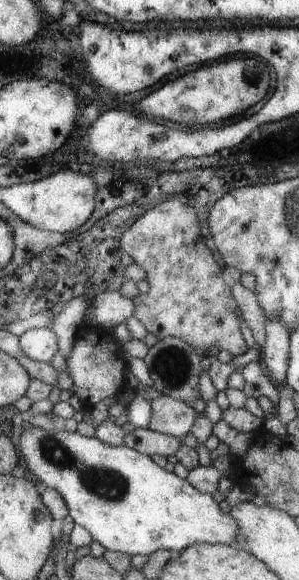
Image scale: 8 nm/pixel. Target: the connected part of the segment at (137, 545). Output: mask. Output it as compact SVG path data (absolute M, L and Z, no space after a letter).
M27 423L16 445L22 466L35 476L43 487L53 488L64 499L73 522L85 528L105 550L148 555L157 550L181 551L195 542L225 544L240 550L245 547L236 540L238 527L230 514L223 514L210 495L199 493L189 482L157 466L149 456L130 447L112 446L95 436L85 437L78 432L49 431Z

